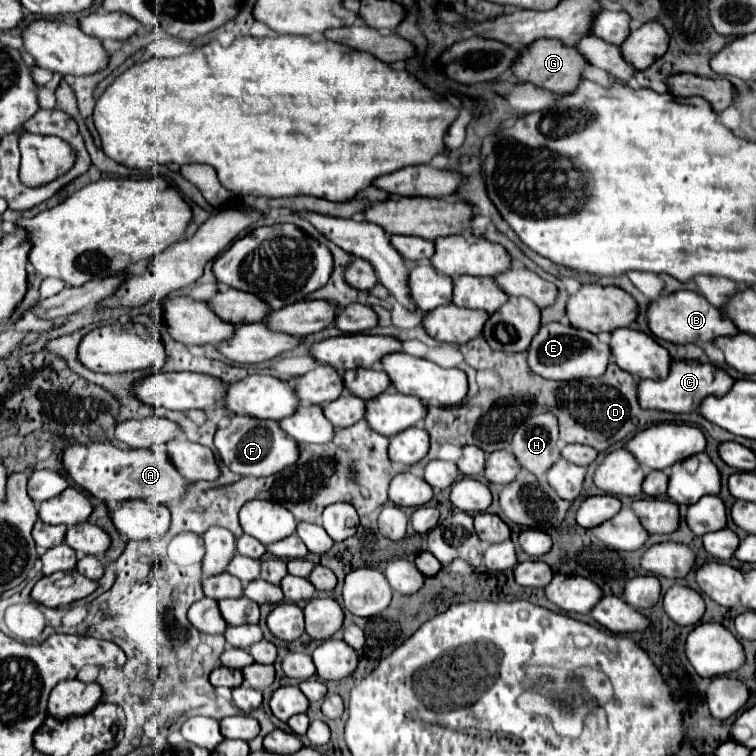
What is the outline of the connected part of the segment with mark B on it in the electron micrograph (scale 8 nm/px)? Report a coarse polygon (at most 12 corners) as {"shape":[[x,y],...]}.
{"shape":[[693,291],[649,305],[653,335],[681,345],[739,333]]}

